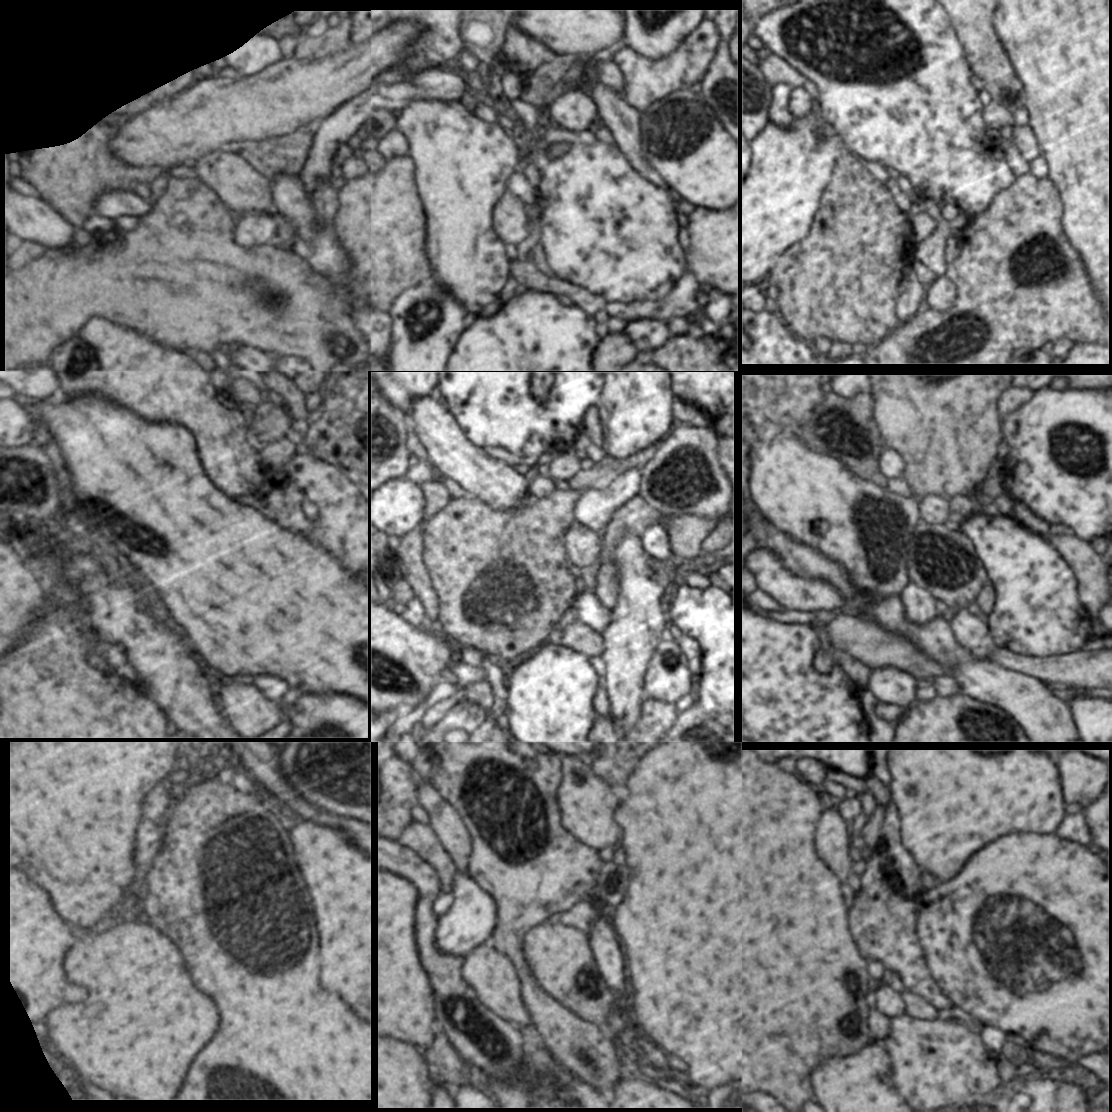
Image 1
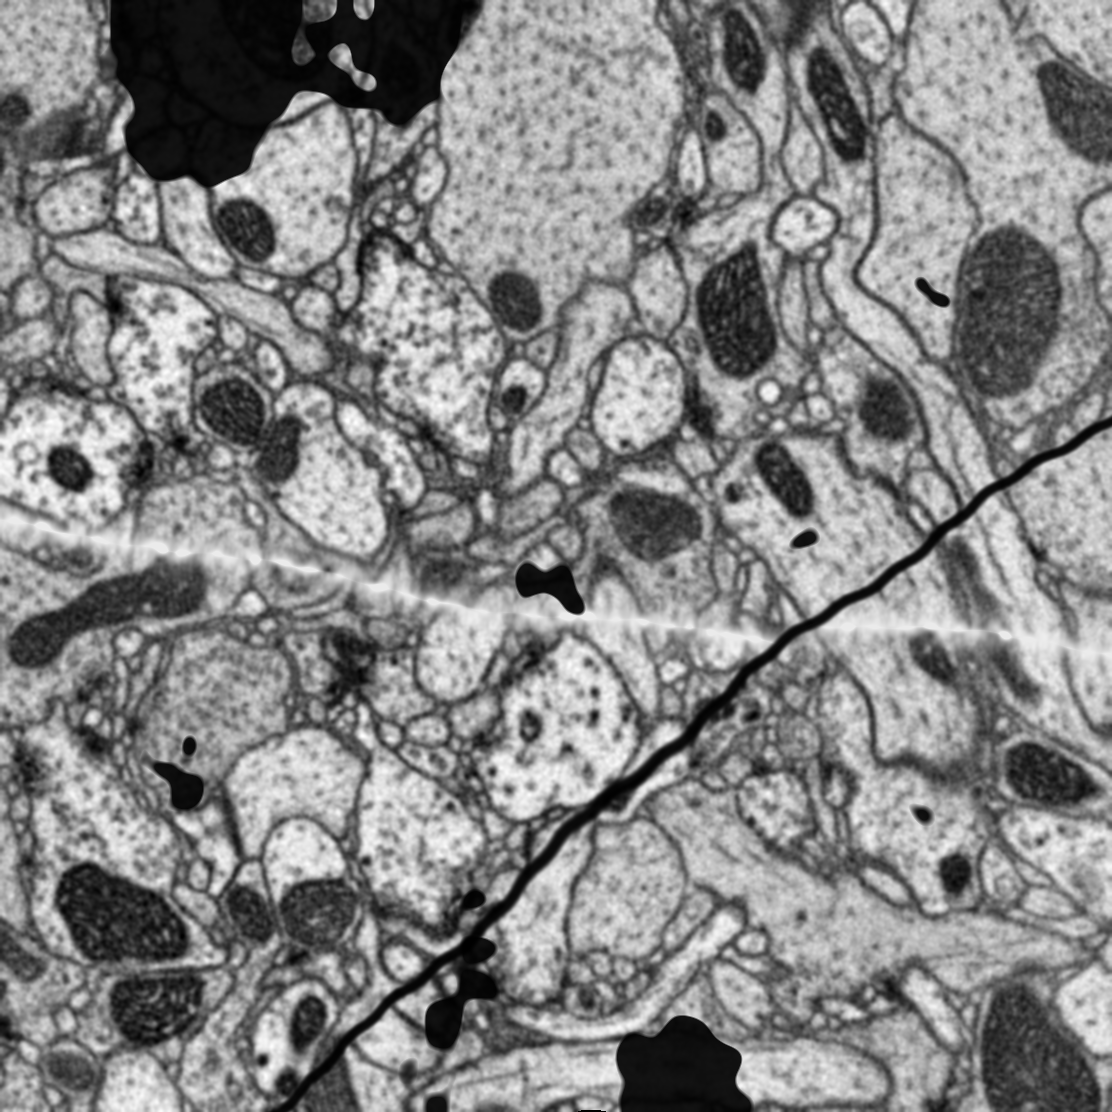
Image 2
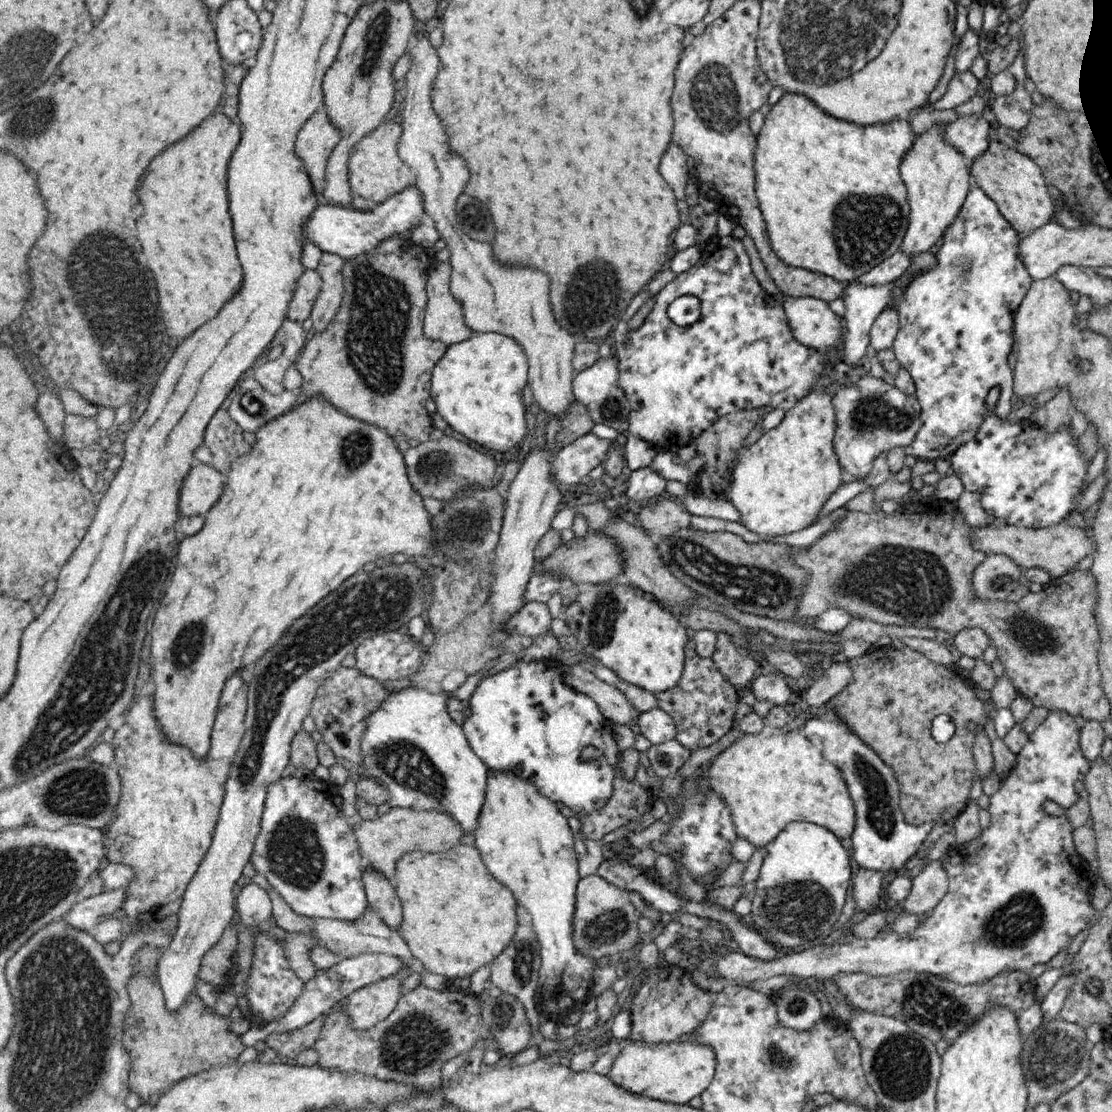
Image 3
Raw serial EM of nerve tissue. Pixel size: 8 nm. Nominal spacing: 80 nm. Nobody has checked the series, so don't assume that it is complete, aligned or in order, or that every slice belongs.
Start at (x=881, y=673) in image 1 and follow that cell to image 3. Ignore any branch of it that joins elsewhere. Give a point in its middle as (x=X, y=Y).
(x=813, y=324)

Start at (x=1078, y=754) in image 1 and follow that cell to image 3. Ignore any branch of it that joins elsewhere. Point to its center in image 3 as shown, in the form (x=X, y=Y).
(x=969, y=134)

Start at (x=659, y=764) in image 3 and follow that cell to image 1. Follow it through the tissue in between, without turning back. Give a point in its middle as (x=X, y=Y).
(x=680, y=301)

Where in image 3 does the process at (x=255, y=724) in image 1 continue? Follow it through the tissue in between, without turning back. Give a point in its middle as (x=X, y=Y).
(x=206, y=484)

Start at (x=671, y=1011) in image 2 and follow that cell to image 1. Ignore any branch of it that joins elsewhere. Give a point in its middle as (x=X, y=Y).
(x=289, y=149)

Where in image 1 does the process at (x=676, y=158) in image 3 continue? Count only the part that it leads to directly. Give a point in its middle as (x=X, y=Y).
(x=832, y=841)

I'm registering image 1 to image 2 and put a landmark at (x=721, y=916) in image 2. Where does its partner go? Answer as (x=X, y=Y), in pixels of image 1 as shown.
(x=289, y=252)

